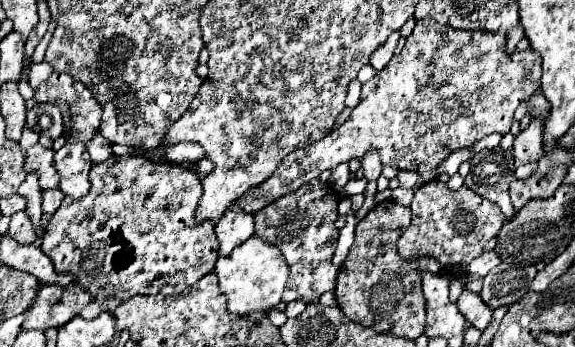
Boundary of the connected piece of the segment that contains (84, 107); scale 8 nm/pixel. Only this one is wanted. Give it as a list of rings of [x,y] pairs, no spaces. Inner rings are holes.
[[[53,73],[47,81],[43,81],[35,91],[35,99],[39,103],[53,103],[57,99],[69,103],[77,129],[73,135],[67,137],[73,137],[75,141],[87,143],[91,135],[99,129],[99,121],[101,121],[99,103],[91,97],[89,89],[85,89],[83,83],[75,81],[67,73]]]

